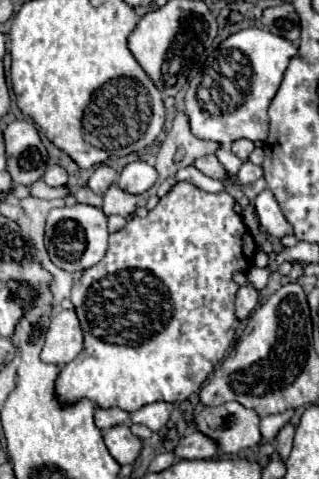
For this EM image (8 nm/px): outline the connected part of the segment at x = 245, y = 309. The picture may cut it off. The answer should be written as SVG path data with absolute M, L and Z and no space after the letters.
M241 287L239 289L237 301L235 301L235 317L239 321L243 321L243 319L247 319L251 315L251 311L257 305L257 297L259 297L259 291L253 289L253 287Z

